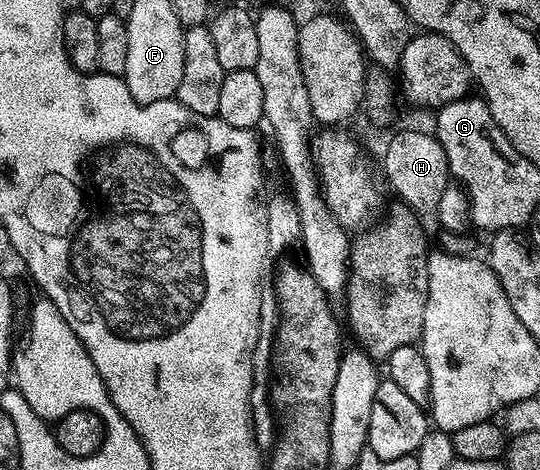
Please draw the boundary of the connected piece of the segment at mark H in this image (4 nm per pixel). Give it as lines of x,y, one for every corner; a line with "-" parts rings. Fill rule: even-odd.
411,128
408,132
399,132
387,144
383,152
383,172
396,192
398,199
415,211
420,218
434,217
441,202
441,194
447,189
451,171
445,158
441,142
430,131
418,132

